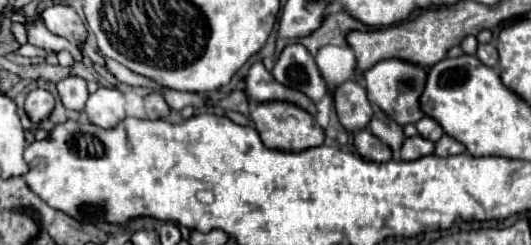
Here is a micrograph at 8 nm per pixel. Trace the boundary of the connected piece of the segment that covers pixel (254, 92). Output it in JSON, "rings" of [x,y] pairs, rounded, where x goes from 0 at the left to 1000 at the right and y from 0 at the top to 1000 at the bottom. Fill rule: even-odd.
{"rings":[[[482,249],[463,322],[463,396],[478,420],[497,420],[497,412],[542,412],[542,420],[554,420],[561,437],[569,437],[573,453],[584,453],[588,469],[595,469],[595,437],[591,437],[591,412],[580,404],[573,380],[565,371],[554,371],[554,363],[542,363],[539,347],[527,347],[508,290],[501,290],[501,273],[493,265],[493,249]]]}

